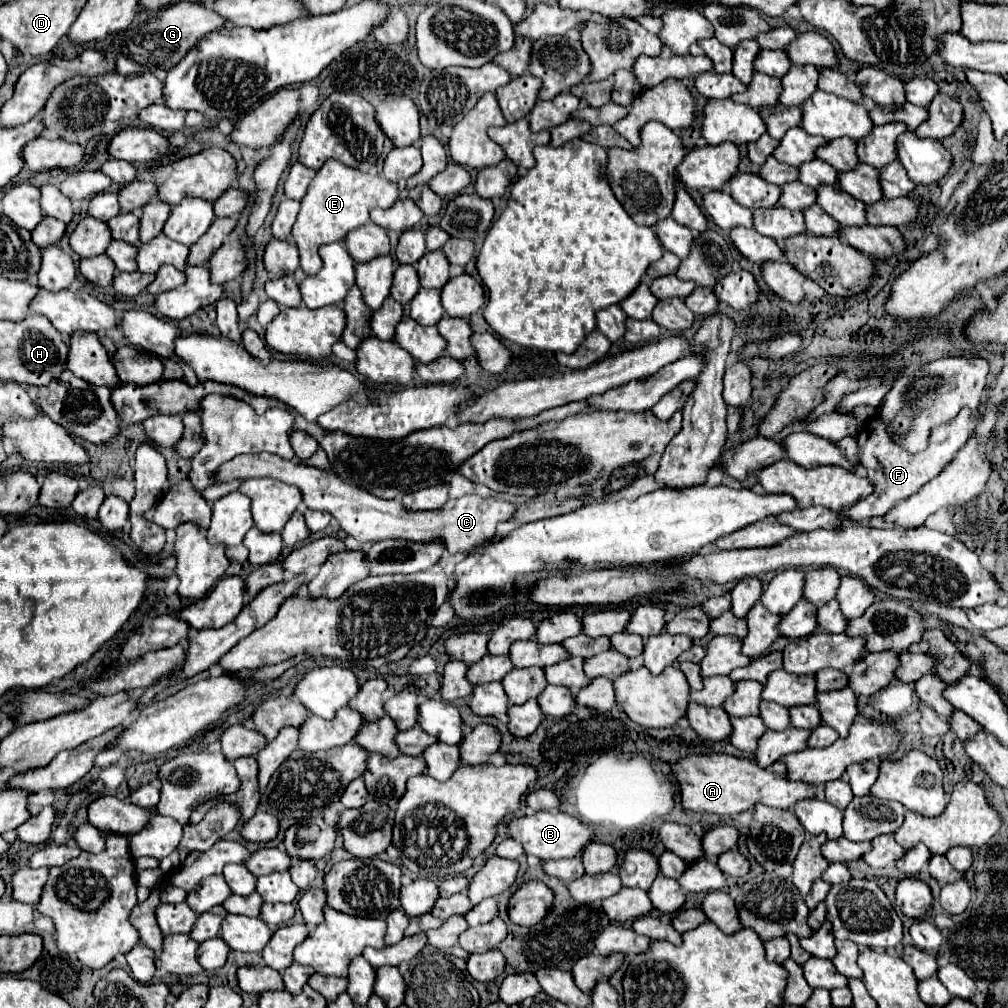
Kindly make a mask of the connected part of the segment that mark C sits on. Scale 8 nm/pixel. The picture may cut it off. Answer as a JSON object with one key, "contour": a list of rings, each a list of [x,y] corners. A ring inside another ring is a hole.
{"contour":[[[258,452],[258,454],[250,454],[250,456],[236,456],[234,460],[222,464],[222,468],[218,468],[218,482],[226,482],[226,480],[234,480],[234,478],[248,480],[248,478],[258,478],[258,476],[268,476],[268,478],[298,486],[302,490],[304,504],[310,510],[330,512],[340,522],[340,526],[346,530],[346,534],[354,536],[358,542],[376,542],[376,540],[386,540],[386,538],[404,538],[404,540],[414,540],[414,542],[426,542],[426,540],[434,540],[434,538],[442,536],[446,542],[446,550],[450,554],[456,554],[456,552],[466,554],[466,552],[494,540],[496,526],[500,522],[508,522],[516,514],[516,504],[502,500],[502,498],[496,498],[496,496],[482,498],[478,494],[466,494],[466,496],[448,500],[438,510],[412,512],[412,510],[406,510],[400,500],[384,500],[384,498],[372,496],[366,490],[360,490],[356,486],[342,482],[334,472],[326,472],[326,470],[320,470],[314,466],[294,464],[294,462],[282,460],[280,456],[274,456],[268,452]]]}

